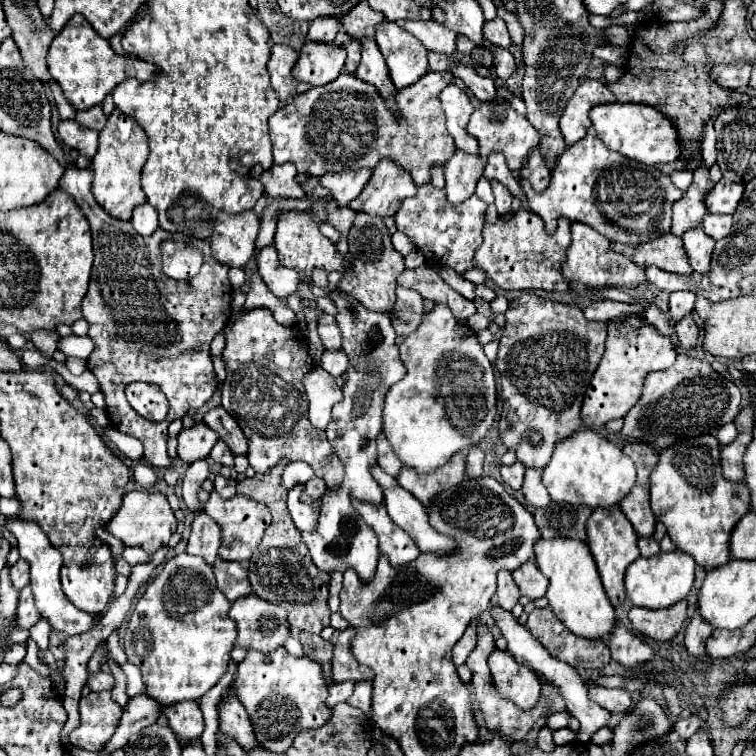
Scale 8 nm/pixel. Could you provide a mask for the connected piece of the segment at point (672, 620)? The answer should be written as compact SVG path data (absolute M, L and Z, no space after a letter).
M679 601L671 609L663 611L631 607L629 619L635 631L639 631L641 635L655 641L671 641L687 619L687 601Z

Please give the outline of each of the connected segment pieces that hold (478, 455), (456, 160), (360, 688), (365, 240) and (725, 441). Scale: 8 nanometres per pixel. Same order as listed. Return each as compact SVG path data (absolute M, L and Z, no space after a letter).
M475 445L475 449L469 449L467 455L467 477L479 479L481 475L483 475L483 451L479 445Z
M455 153L451 157L451 161L447 161L445 165L445 193L447 193L447 201L449 203L461 203L467 201L477 187L479 177L483 175L487 161L479 161L477 157L467 157L467 153Z
M361 681L361 683L355 683L355 691L351 693L351 697L347 699L347 703L351 707L357 707L361 709L363 713L371 713L371 681Z
M357 213L355 225L351 227L349 239L349 257L353 261L351 277L343 277L337 285L339 291L361 301L369 311L391 313L395 305L395 279L405 271L405 259L399 255L391 243L391 235L381 217L369 217L367 213Z
M727 423L727 425L723 425L719 431L717 431L717 441L721 443L721 445L729 445L731 441L735 441L735 437L737 437L737 429L735 429L735 423Z

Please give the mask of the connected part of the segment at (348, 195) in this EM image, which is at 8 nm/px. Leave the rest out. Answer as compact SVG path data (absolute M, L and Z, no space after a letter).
M371 169L325 173L321 177L321 185L331 191L333 199L339 205L349 205L349 201L355 199L363 191L363 187L367 185L369 177L371 177Z

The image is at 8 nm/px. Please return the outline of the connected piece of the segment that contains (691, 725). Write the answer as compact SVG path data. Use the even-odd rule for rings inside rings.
M687 717L687 719L679 719L675 723L675 731L683 741L687 741L695 731L699 731L699 725L701 725L699 717Z

